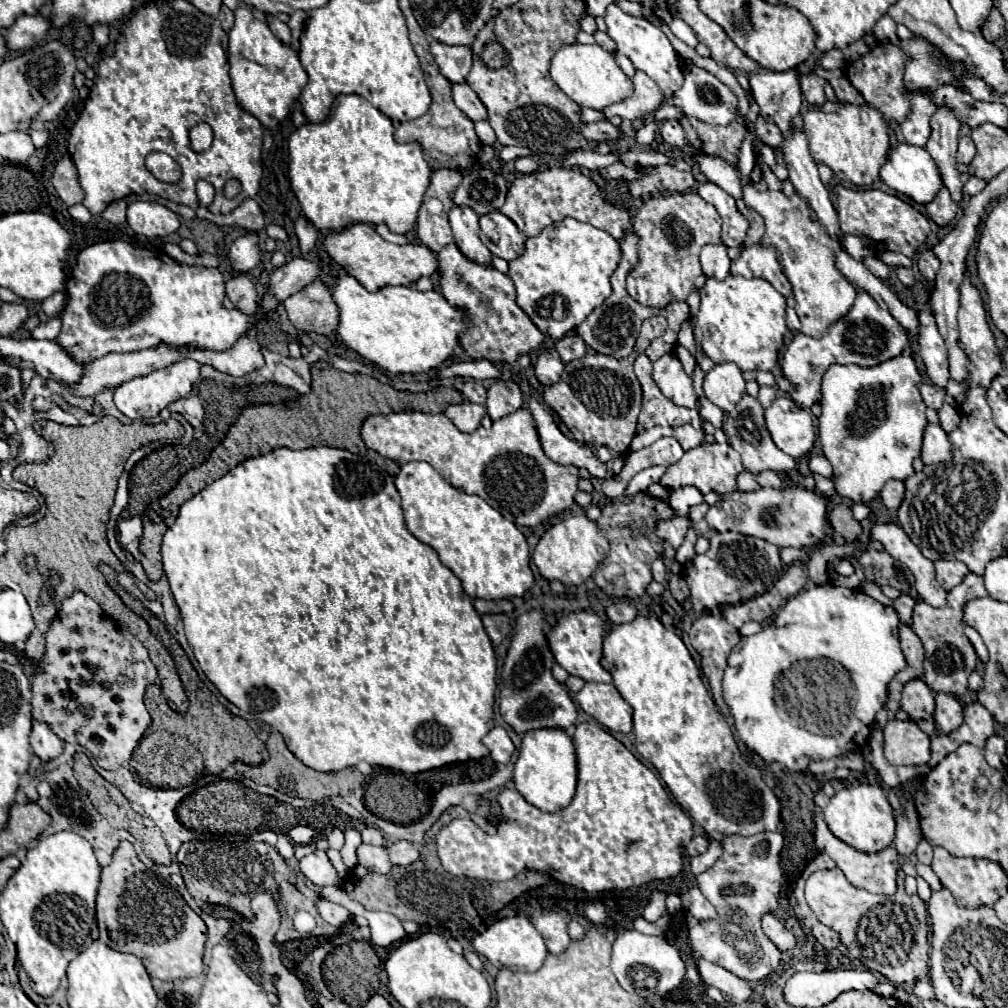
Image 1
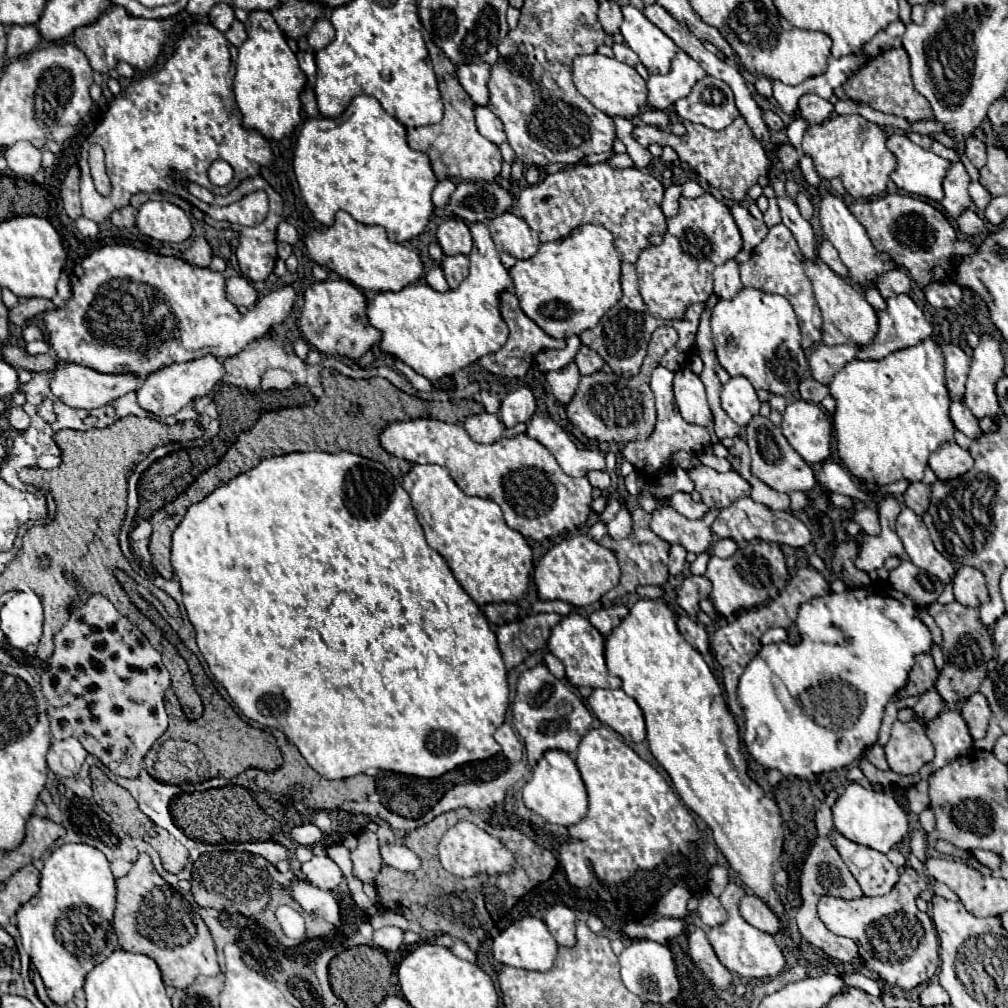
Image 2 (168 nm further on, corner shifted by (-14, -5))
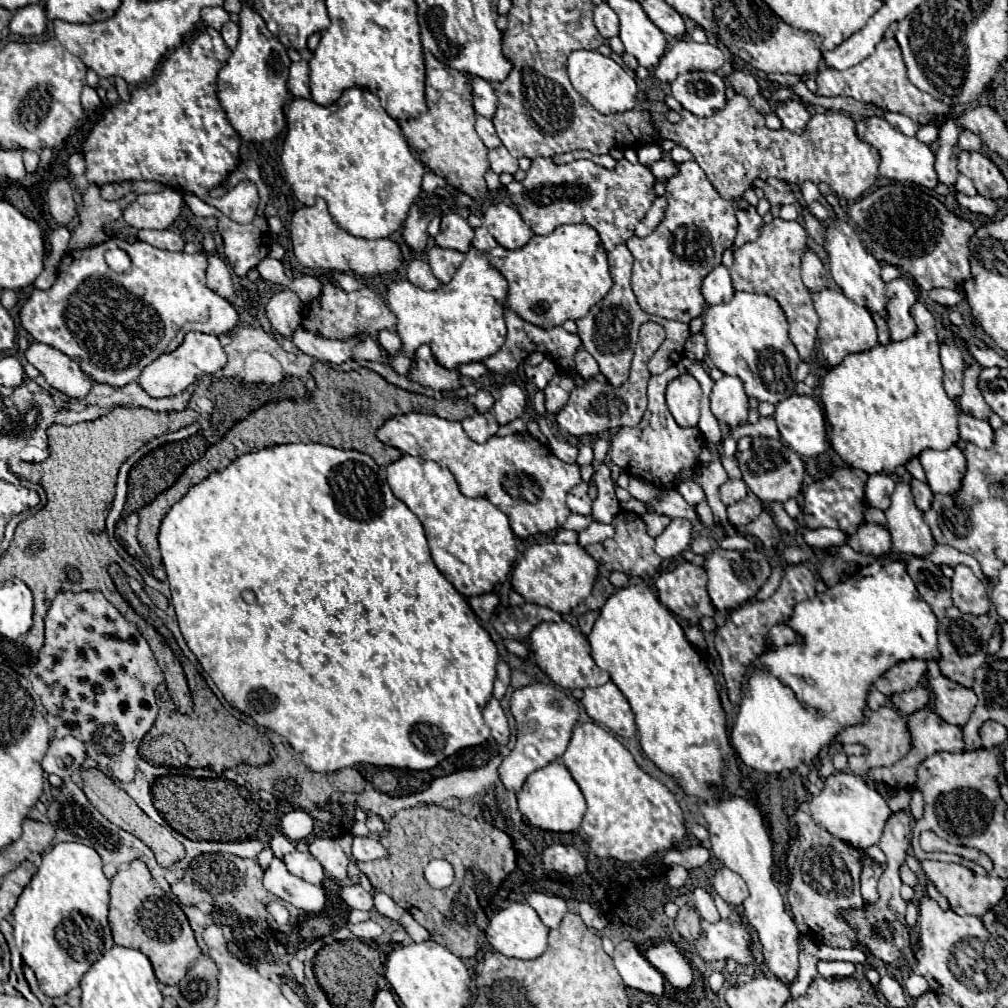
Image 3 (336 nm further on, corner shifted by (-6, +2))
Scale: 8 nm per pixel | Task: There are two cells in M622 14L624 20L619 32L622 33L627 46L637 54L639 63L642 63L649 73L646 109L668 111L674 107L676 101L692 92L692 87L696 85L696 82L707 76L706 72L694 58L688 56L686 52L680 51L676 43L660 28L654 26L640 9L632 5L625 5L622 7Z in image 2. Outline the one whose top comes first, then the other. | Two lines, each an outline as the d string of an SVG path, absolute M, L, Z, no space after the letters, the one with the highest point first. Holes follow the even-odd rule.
M623 6L622 14L624 20L619 32L627 46L637 54L639 63L646 67L649 75L669 74L672 59L680 48L635 6Z
M684 51L677 52L669 74L652 74L647 78L646 109L668 111L676 101L688 96L704 76L706 72L694 58Z

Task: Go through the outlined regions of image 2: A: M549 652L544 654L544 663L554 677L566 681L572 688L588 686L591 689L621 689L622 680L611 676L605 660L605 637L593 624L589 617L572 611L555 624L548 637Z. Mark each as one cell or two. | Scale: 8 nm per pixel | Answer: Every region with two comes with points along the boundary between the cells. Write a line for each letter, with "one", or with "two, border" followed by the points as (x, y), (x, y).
A: two, border (549, 650), (565, 669), (566, 680)

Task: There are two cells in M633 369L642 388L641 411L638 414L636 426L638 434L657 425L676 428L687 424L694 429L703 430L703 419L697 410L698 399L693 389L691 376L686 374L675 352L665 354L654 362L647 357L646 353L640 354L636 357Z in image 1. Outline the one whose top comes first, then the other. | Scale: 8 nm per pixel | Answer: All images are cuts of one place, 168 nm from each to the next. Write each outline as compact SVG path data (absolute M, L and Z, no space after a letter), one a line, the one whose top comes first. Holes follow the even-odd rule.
M675 352L665 354L653 362L653 378L662 394L675 405L697 409L698 399L691 376L686 374Z
M646 353L636 357L633 369L642 388L641 411L636 426L638 434L657 425L676 428L687 424L694 429L703 430L699 410L675 405L662 394L653 378L653 361Z

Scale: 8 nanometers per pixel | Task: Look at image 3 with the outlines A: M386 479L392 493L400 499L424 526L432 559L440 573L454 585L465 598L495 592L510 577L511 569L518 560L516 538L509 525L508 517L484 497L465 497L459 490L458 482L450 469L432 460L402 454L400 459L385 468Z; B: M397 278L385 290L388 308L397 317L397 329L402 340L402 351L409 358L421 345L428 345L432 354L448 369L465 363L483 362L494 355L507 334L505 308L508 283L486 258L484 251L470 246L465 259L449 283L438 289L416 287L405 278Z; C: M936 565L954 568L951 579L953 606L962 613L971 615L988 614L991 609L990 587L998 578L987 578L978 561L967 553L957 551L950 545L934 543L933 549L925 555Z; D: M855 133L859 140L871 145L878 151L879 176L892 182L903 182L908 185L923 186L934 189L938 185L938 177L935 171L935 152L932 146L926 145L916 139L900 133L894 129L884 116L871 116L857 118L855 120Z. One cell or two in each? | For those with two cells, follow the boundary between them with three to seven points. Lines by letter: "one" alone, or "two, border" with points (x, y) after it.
A: one
B: one
C: two, border (953, 567), (960, 563), (965, 564), (988, 586)
D: one

